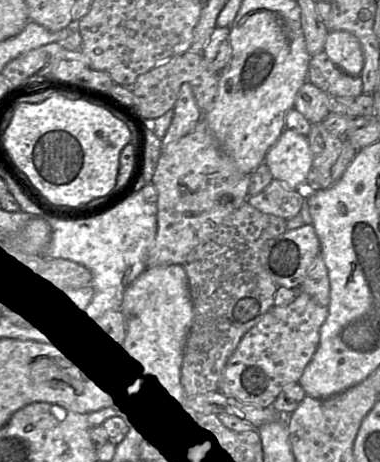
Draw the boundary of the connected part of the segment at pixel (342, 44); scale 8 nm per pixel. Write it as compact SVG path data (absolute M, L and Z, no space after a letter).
M348 31L328 32L324 51L341 70L351 76L361 76L364 55L355 35Z

